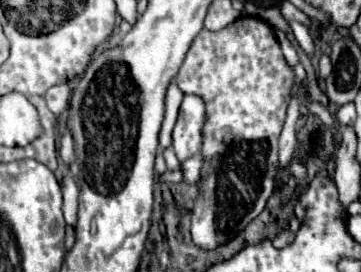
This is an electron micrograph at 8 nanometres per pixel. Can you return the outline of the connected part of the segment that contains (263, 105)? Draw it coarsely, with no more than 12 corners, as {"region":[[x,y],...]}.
{"region":[[266,21],[202,29],[174,81],[208,121],[192,241],[264,211],[294,69]]}

